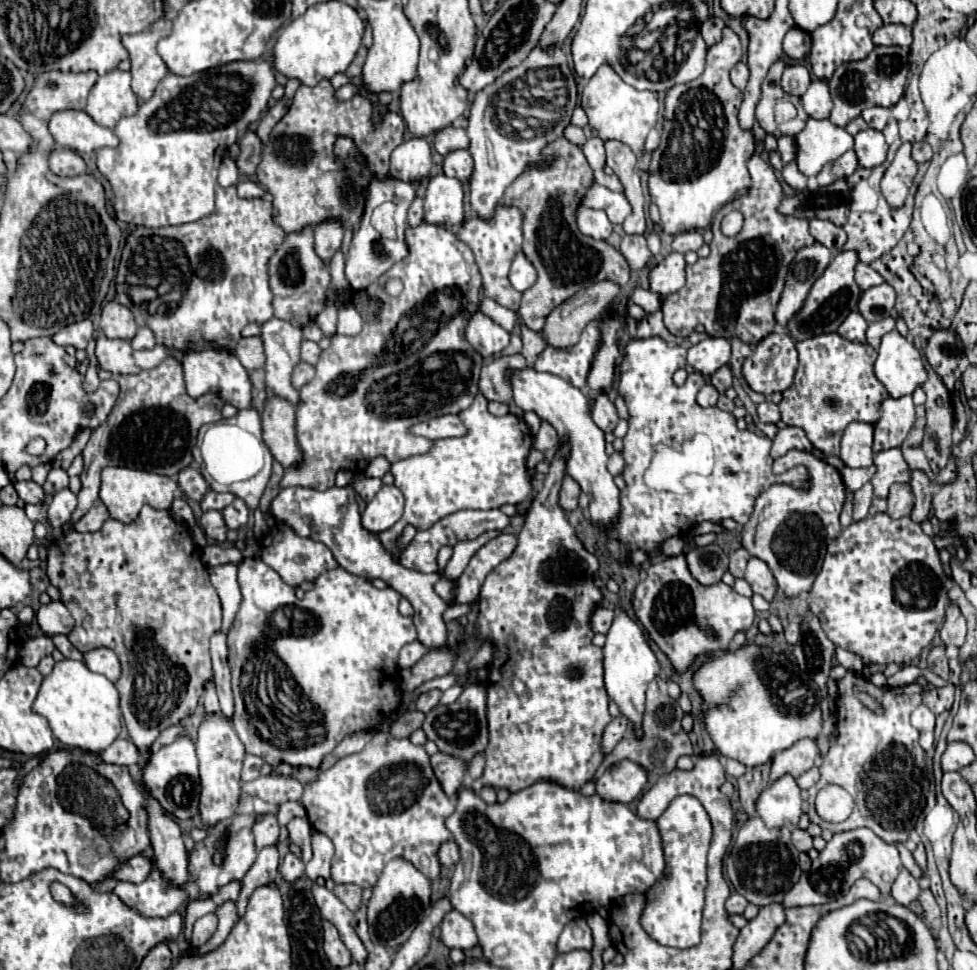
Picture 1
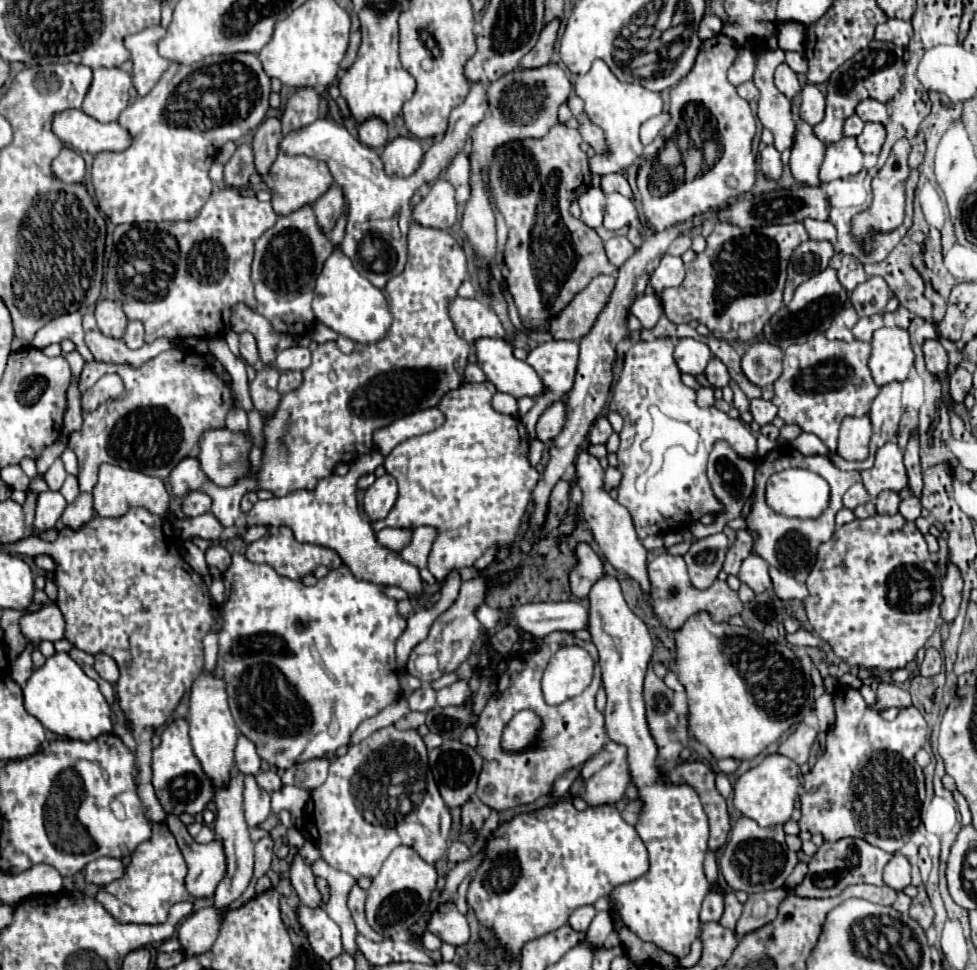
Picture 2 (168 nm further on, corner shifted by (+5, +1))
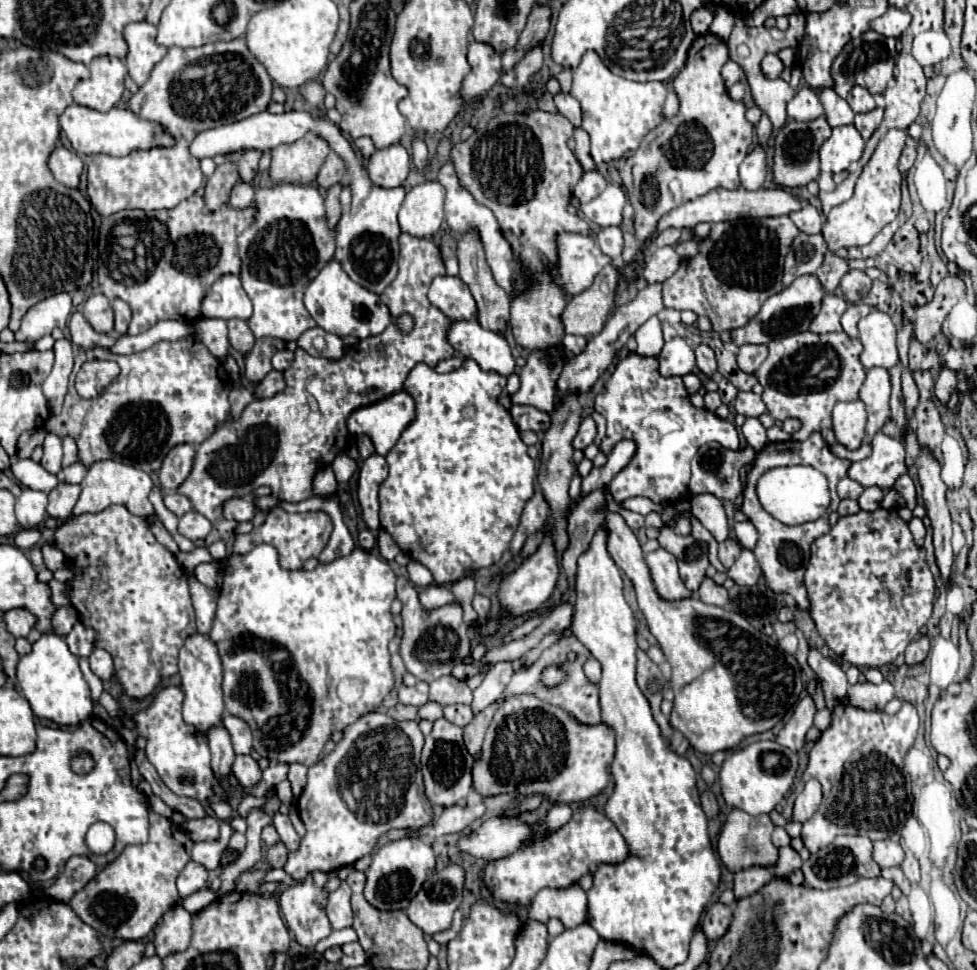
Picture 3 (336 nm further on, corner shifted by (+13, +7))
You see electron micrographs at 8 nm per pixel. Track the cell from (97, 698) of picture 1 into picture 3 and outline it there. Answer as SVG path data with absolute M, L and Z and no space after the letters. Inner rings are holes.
M41 634L41 638L33 644L33 650L21 656L17 664L17 686L21 694L31 704L31 710L39 718L53 720L61 726L73 726L91 716L93 700L89 684L79 670L79 658L71 654L65 640L57 634Z

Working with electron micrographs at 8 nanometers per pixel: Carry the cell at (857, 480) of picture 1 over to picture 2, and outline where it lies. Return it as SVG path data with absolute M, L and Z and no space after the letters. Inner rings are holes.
M891 382L891 384L881 388L881 392L877 394L877 398L871 404L869 418L873 433L869 443L870 456L862 462L851 462L833 454L831 462L839 470L867 470L867 468L872 468L875 461L875 452L889 440L897 438L901 414L903 414L901 384Z

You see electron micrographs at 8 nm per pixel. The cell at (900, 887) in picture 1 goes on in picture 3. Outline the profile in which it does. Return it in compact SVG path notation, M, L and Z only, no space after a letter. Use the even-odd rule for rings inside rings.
M885 838L885 840L875 840L873 842L873 860L881 866L881 868L889 868L889 866L899 866L903 862L905 854L903 854L903 848L891 840L891 838Z

